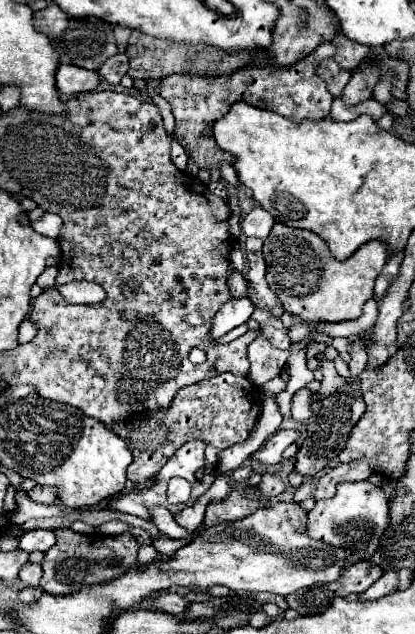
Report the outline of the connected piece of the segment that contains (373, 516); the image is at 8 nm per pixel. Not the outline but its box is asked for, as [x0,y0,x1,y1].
[307,481,389,561]

